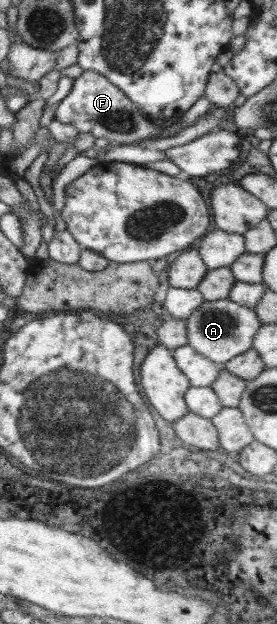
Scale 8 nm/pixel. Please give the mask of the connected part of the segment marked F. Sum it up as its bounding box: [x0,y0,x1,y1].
[54,71,180,147]

